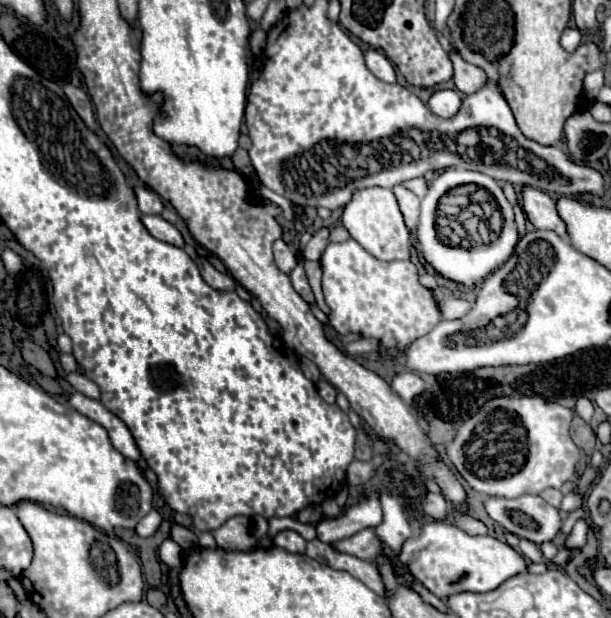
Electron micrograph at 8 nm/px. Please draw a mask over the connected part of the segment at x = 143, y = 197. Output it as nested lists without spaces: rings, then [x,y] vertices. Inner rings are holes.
[[[137,187],[137,189],[135,189],[135,197],[137,197],[137,203],[139,203],[139,211],[141,211],[141,213],[149,213],[149,215],[161,213],[163,203],[161,203],[159,195],[153,193],[151,189],[147,189],[147,187]]]

